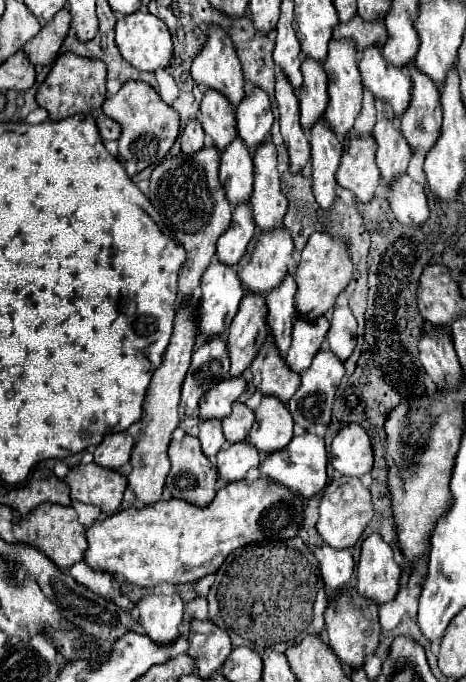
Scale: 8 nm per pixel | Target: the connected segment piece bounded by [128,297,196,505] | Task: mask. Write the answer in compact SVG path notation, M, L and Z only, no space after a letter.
M196 297L190 299L190 307L180 307L180 313L176 315L174 333L166 351L166 357L158 371L154 371L152 383L150 383L150 397L146 403L146 417L142 421L140 431L140 443L132 451L132 473L128 477L128 485L134 489L138 501L150 505L156 503L162 495L166 475L170 471L170 459L168 459L168 445L172 439L172 431L180 423L178 405L180 405L180 387L184 381L184 375L190 367L190 357L194 351L194 327L190 327L190 315L194 313Z

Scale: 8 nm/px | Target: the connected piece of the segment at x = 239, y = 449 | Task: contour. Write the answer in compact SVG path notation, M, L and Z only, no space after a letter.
M242 441L236 445L226 445L220 453L218 453L218 475L226 481L240 481L244 479L246 471L254 465L260 463L258 451L254 451L254 447L250 447L250 443Z

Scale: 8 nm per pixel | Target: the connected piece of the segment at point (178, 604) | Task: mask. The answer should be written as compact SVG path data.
M178 593L172 595L146 595L138 603L138 617L144 633L158 641L170 643L178 637L178 625L184 615L184 601Z

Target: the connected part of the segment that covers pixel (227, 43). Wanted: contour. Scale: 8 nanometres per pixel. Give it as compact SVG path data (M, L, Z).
M212 27L204 49L192 63L192 79L222 93L234 107L244 99L242 67L232 47L232 41L220 27Z

